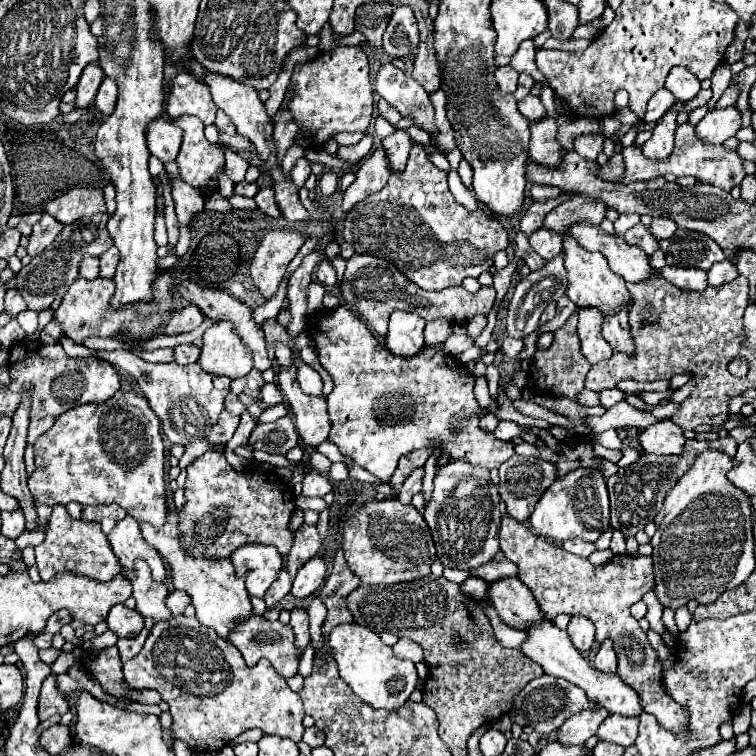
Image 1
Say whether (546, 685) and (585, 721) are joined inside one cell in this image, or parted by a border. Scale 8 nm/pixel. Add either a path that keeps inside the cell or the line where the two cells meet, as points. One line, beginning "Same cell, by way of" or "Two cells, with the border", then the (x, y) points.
Two cells, with the border (557, 732), (570, 716), (579, 714), (582, 710), (598, 709), (599, 707)

